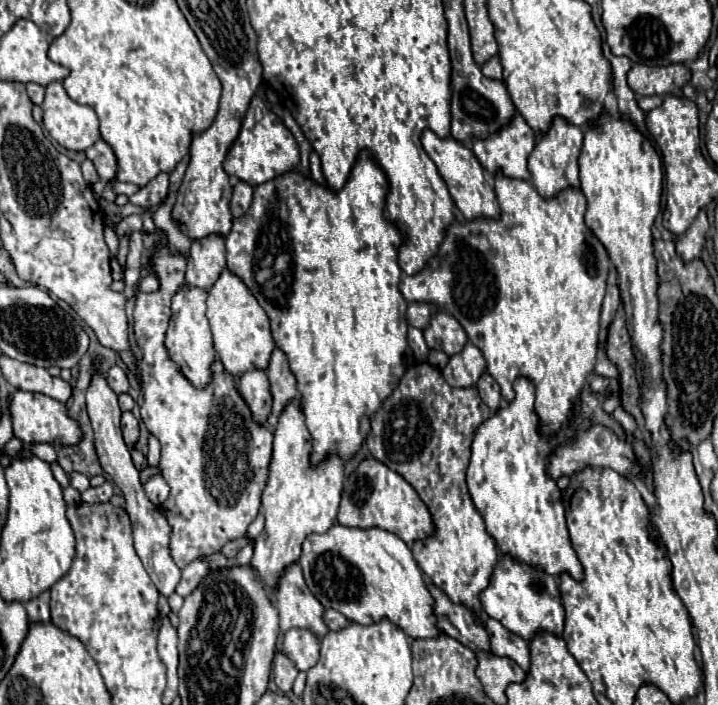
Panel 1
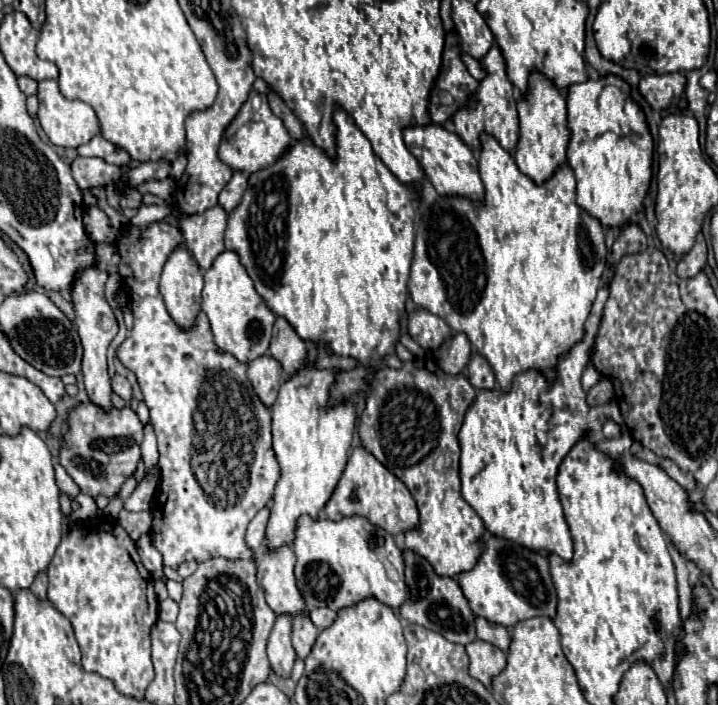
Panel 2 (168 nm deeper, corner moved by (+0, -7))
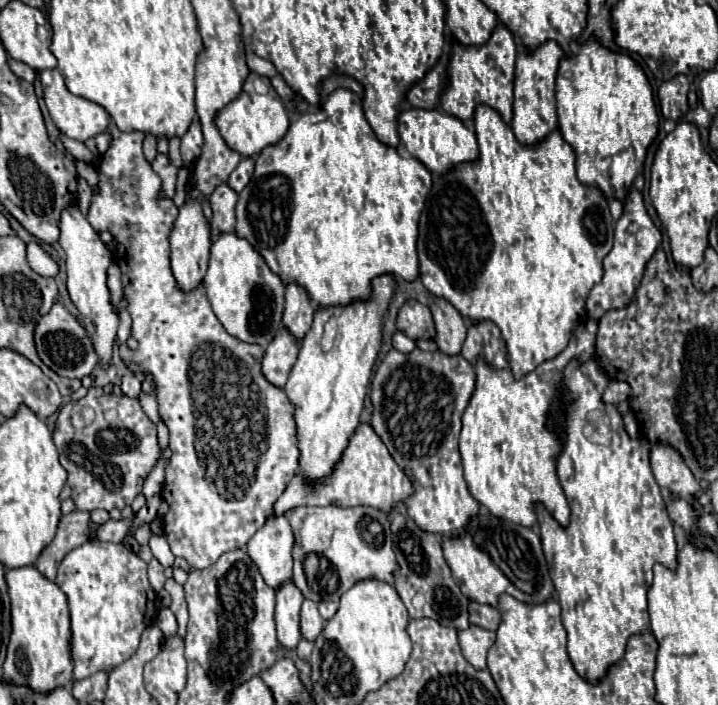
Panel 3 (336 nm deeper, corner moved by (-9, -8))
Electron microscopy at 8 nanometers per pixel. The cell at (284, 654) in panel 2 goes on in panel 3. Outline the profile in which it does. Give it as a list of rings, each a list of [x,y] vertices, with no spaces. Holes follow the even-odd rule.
[[[289,580],[285,586],[275,590],[275,624],[277,624],[277,640],[285,650],[295,650],[301,640],[299,630],[299,610],[301,610],[303,594]]]

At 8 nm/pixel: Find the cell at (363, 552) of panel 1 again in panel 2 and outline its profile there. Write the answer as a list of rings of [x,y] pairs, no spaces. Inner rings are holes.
[[[306,515],[300,517],[294,553],[296,581],[308,611],[314,607],[340,611],[372,597],[398,613],[408,597],[402,549],[394,543],[390,533],[370,525],[364,517],[344,517],[342,521],[312,521]]]

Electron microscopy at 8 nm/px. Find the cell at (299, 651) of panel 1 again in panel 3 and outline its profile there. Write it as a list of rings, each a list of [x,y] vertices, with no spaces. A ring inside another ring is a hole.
[[[303,600],[301,606],[301,634],[307,640],[315,640],[323,630],[323,618],[317,610],[317,602]]]

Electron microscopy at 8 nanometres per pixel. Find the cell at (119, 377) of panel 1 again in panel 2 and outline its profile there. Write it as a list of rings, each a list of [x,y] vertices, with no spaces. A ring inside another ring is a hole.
[[[118,373],[112,377],[112,391],[126,401],[130,401],[130,397],[132,397],[132,387],[130,387],[128,379],[124,375],[118,375]]]

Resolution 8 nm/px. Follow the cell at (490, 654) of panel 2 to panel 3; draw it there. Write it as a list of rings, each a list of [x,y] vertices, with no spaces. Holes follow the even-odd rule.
[[[469,624],[469,630],[459,630],[459,646],[463,656],[475,666],[475,668],[487,668],[487,650],[495,642],[495,632],[485,630],[481,626]]]

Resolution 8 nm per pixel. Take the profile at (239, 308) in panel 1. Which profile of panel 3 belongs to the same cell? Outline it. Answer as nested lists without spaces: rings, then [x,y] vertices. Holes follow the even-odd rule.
[[[235,232],[219,234],[219,238],[211,244],[203,284],[215,316],[231,336],[263,348],[275,338],[281,328],[285,284],[279,274],[269,270],[267,262],[261,258],[261,254],[257,254],[257,250],[253,250],[249,242],[245,242],[245,238],[237,238]]]

